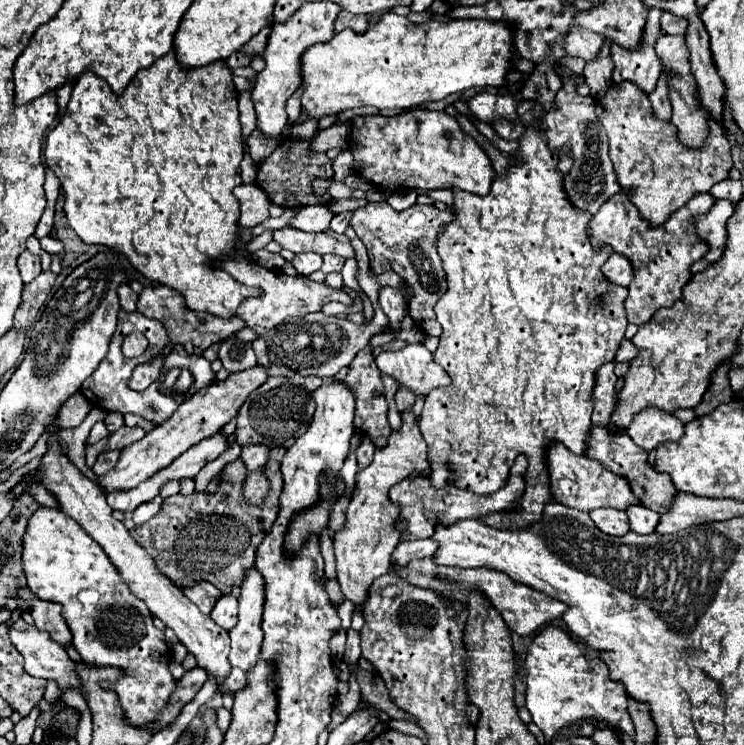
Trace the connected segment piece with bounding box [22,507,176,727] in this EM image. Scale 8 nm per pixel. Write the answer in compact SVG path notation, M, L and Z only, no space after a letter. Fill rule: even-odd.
M38 507L22 537L22 567L28 587L38 599L62 603L62 617L72 631L72 645L82 661L114 665L126 671L126 677L118 683L104 683L104 687L112 687L118 693L130 723L136 727L150 725L168 705L176 687L176 679L168 669L172 661L172 655L168 655L170 647L166 645L164 631L154 629L150 611L146 611L146 605L122 583L122 577L114 571L110 559L106 559L102 547L98 547L74 519L66 519L60 509ZM82 589L96 589L100 593L96 615L82 615L82 605L78 601Z

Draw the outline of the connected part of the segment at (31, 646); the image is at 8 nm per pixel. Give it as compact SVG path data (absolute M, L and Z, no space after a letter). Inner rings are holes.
M18 619L8 627L12 645L24 657L24 669L34 677L54 679L60 685L60 691L66 687L78 687L80 679L74 671L74 661L68 657L62 645L58 645L46 631L28 625L24 619Z

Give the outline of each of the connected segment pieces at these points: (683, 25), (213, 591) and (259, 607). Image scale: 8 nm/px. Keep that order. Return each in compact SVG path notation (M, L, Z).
M664 13L662 19L662 29L668 33L668 35L686 35L686 29L688 29L688 19L682 19L682 17L676 17L672 13Z
M196 581L196 583L188 585L188 587L184 587L182 591L186 593L186 597L194 605L198 605L198 609L202 613L210 613L214 603L216 603L216 599L218 599L218 595L222 595L212 583L206 583L206 581Z
M256 567L246 569L242 581L242 595L240 595L240 613L238 625L230 629L230 665L242 671L250 671L260 657L262 647L262 611L266 603L266 587L264 577L258 573Z

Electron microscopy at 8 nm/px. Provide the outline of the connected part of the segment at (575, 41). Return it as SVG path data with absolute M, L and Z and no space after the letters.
M574 27L574 31L570 31L570 35L566 37L564 49L566 49L566 55L570 57L582 57L584 61L590 61L598 55L604 39L606 39L604 35L586 31L582 27Z

